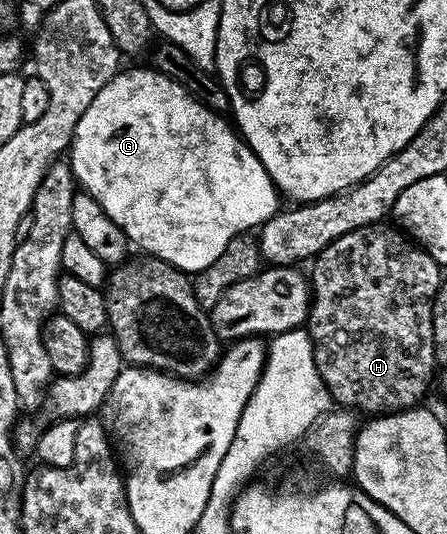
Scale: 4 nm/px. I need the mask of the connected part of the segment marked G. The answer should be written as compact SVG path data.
M156 68L148 69L122 69L107 84L103 84L103 88L99 88L99 96L91 100L87 112L83 112L83 120L79 120L75 128L73 145L68 151L67 161L73 167L73 176L77 180L78 187L95 200L99 200L103 212L107 212L107 216L111 216L111 220L115 220L115 224L123 228L123 232L136 249L138 246L146 255L162 258L164 262L170 262L172 266L180 270L196 272L207 268L207 264L215 264L223 248L231 244L236 234L244 234L254 228L259 228L273 214L278 213L279 191L274 186L271 176L263 168L259 156L255 156L253 149L246 144L244 138L235 129L234 123L224 113L207 108L207 104L195 100L195 96L191 96L191 92L183 88L183 84L179 84L173 78L168 78L166 74L160 74Z

